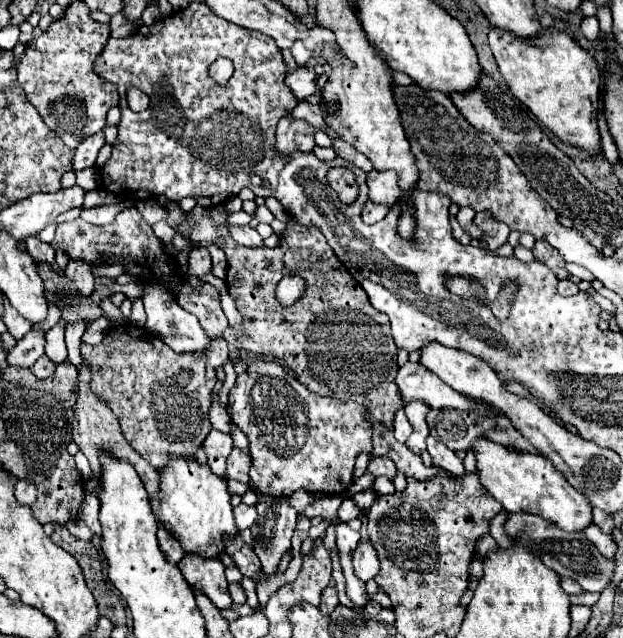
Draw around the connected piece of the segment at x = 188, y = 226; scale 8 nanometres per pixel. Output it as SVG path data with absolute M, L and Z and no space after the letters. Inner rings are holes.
M197 205L188 212L188 220L186 217L182 219L176 231L190 241L211 241L223 247L227 255L229 269L225 283L243 319L241 333L231 327L223 333L223 339L231 351L277 359L317 395L339 397L343 401L343 391L349 391L349 399L371 409L371 421L375 425L373 453L389 457L397 465L397 471L405 477L423 481L431 475L447 475L437 467L425 467L419 455L411 453L407 445L395 441L393 417L399 409L403 409L403 397L395 383L399 365L397 345L391 337L389 321L385 313L379 313L367 301L367 295L359 289L359 283L351 277L351 273L347 273L347 269L343 269L341 261L329 249L327 239L317 227L305 227L291 219L275 249L249 249L235 245L227 233L227 227L217 227L209 215L209 209ZM285 275L299 275L307 281L305 295L291 307L283 307L275 299L277 281Z

